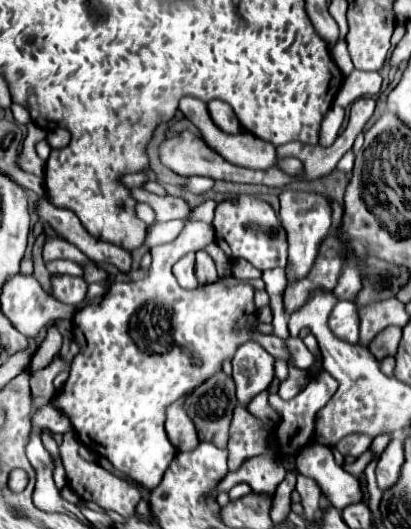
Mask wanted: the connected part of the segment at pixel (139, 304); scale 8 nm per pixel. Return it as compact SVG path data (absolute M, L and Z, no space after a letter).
M132 188L130 194L136 202L146 202L156 212L156 222L182 220L184 230L174 242L150 250L152 266L144 280L128 282L128 286L116 282L100 304L80 308L74 314L72 334L82 344L82 352L74 358L70 378L52 406L70 418L80 442L92 454L108 458L146 490L154 490L176 454L164 430L164 406L176 402L176 398L182 398L216 374L222 362L232 358L236 348L246 340L260 342L274 358L288 360L290 352L294 364L302 370L310 370L318 362L318 356L300 338L288 338L284 342L274 334L264 336L254 332L256 308L252 302L252 284L208 284L196 290L180 288L172 266L184 254L198 252L214 242L213 226L194 220L190 216L194 208L178 196L158 196L142 188Z

